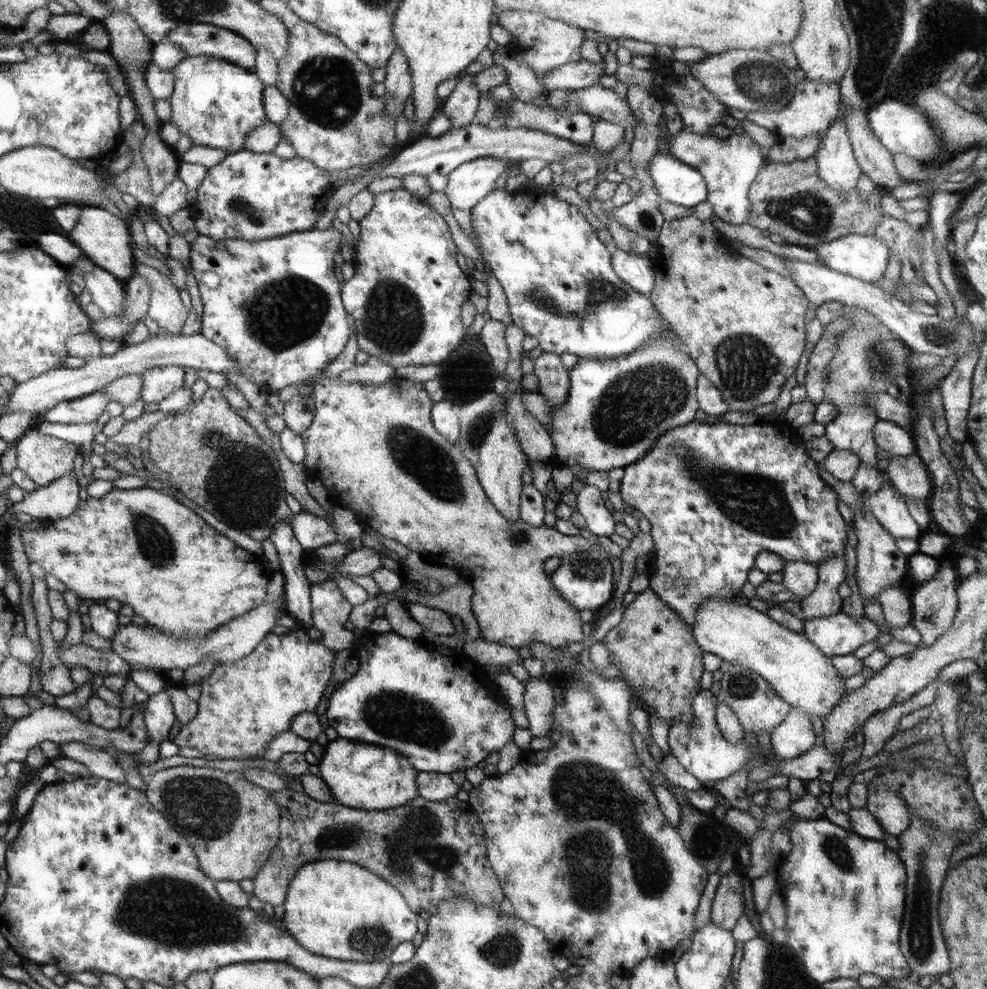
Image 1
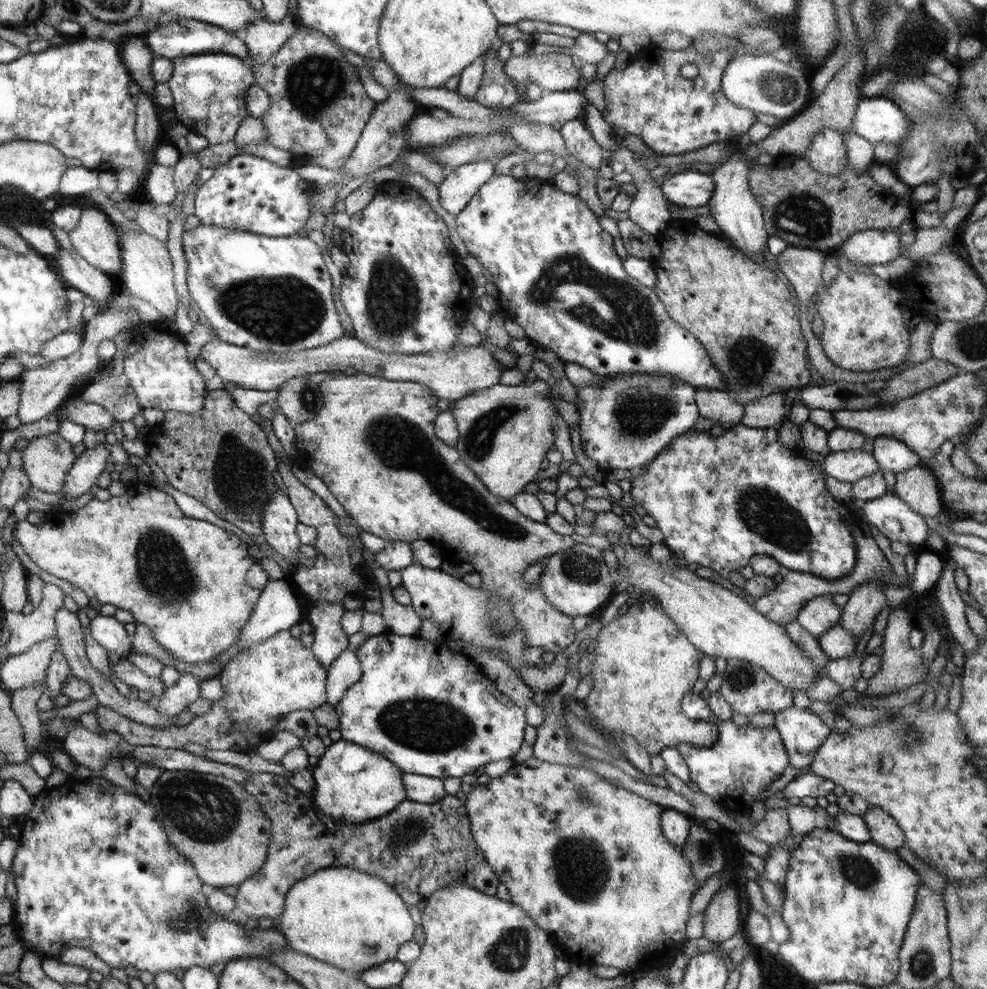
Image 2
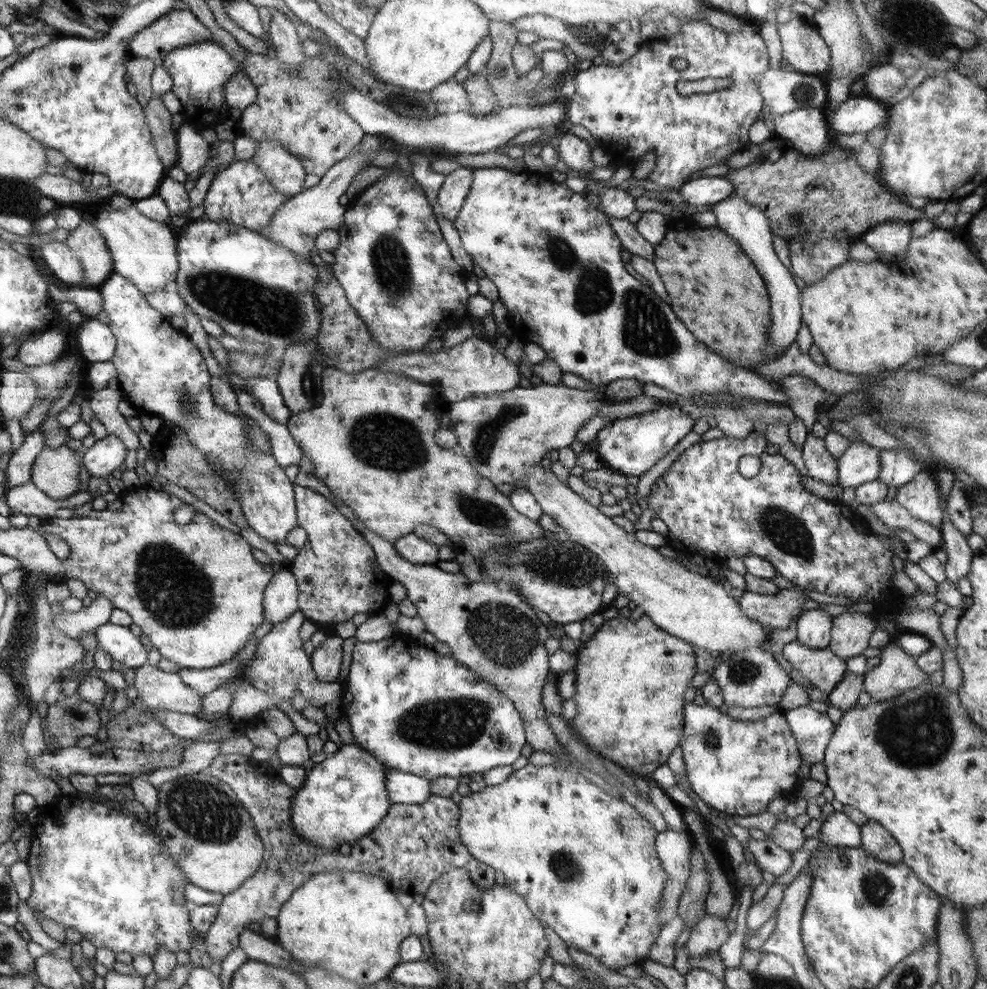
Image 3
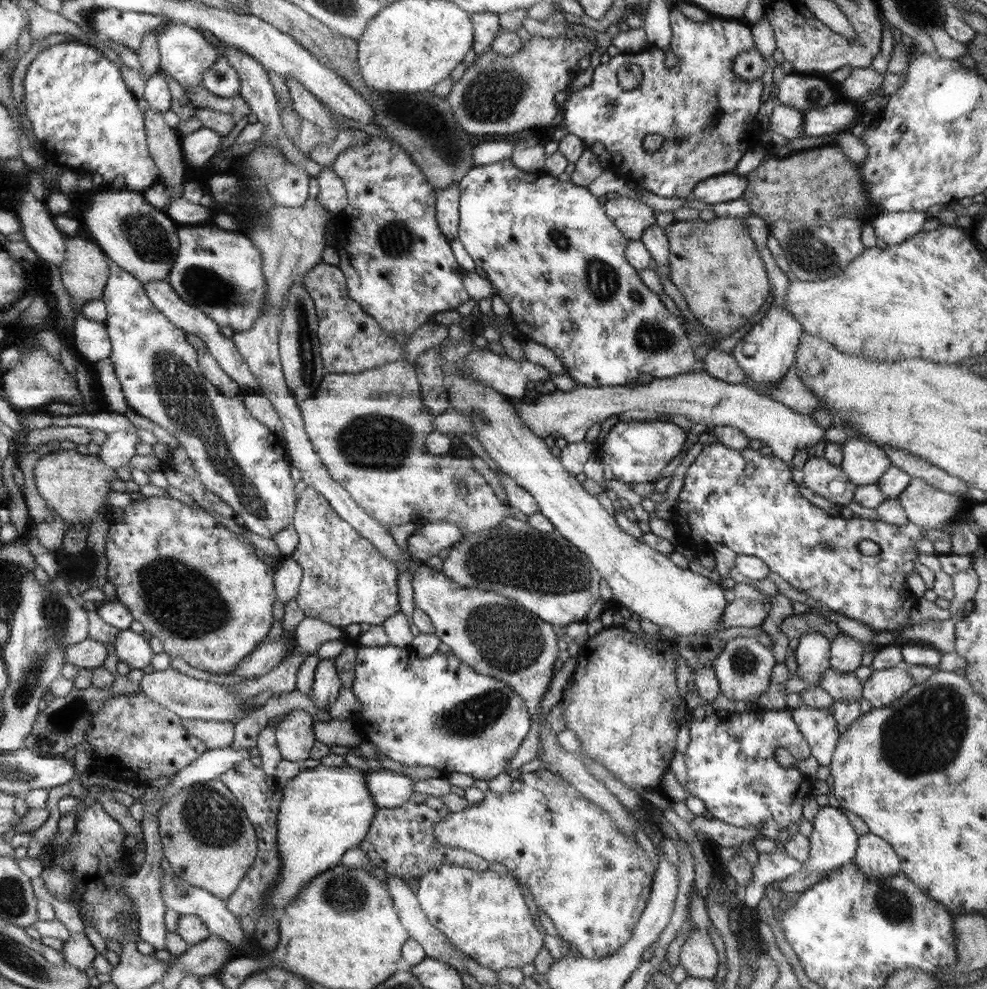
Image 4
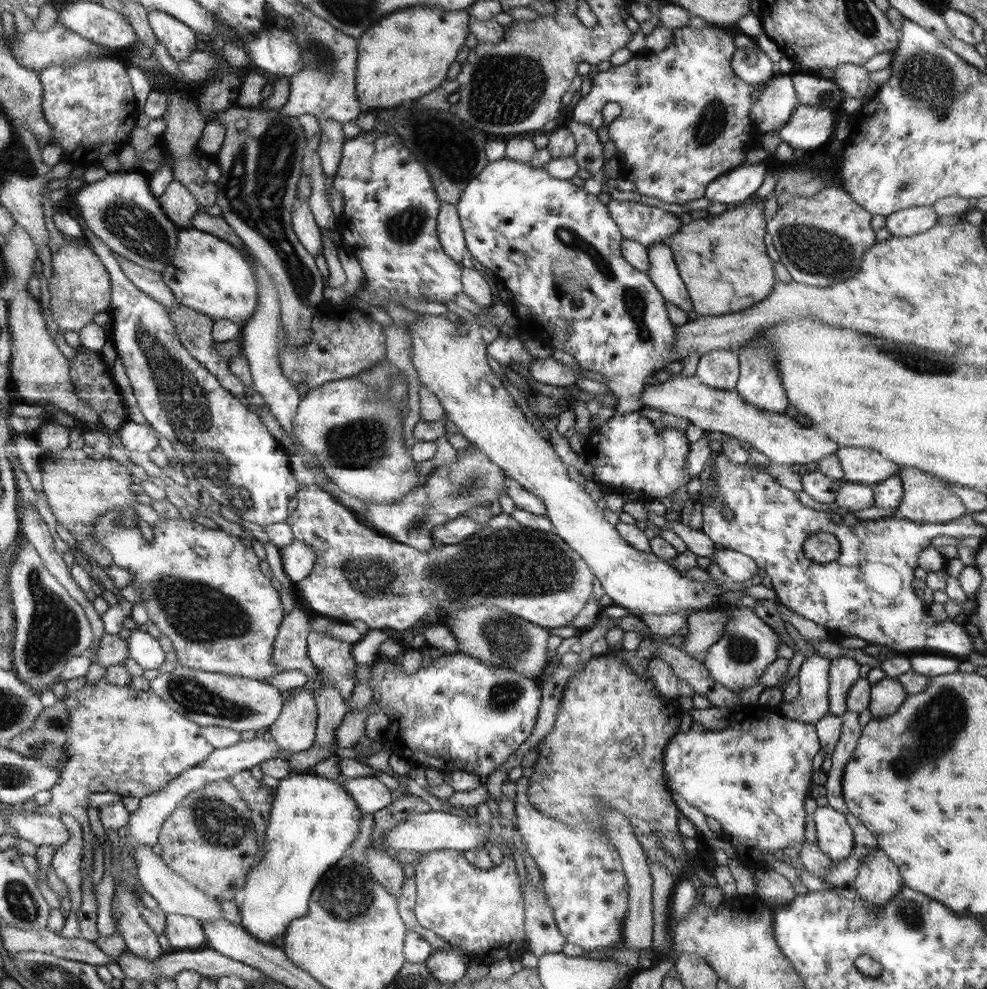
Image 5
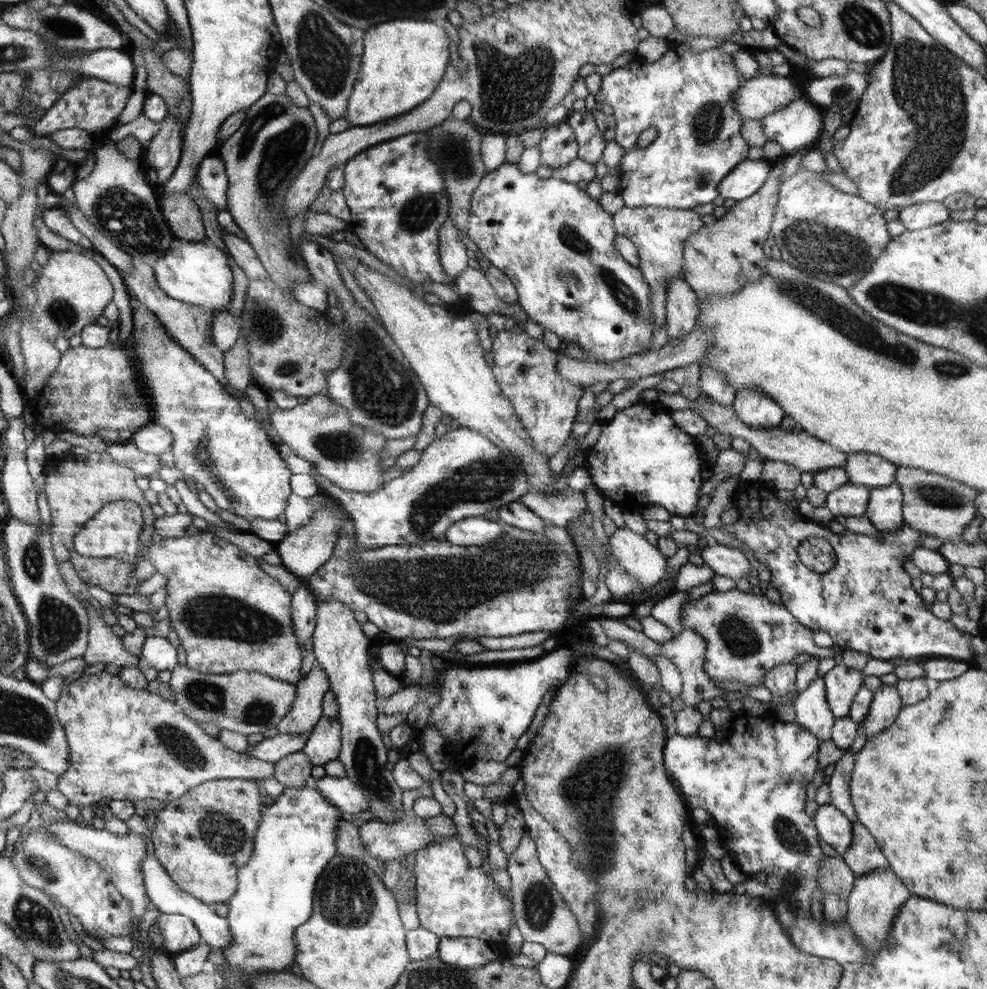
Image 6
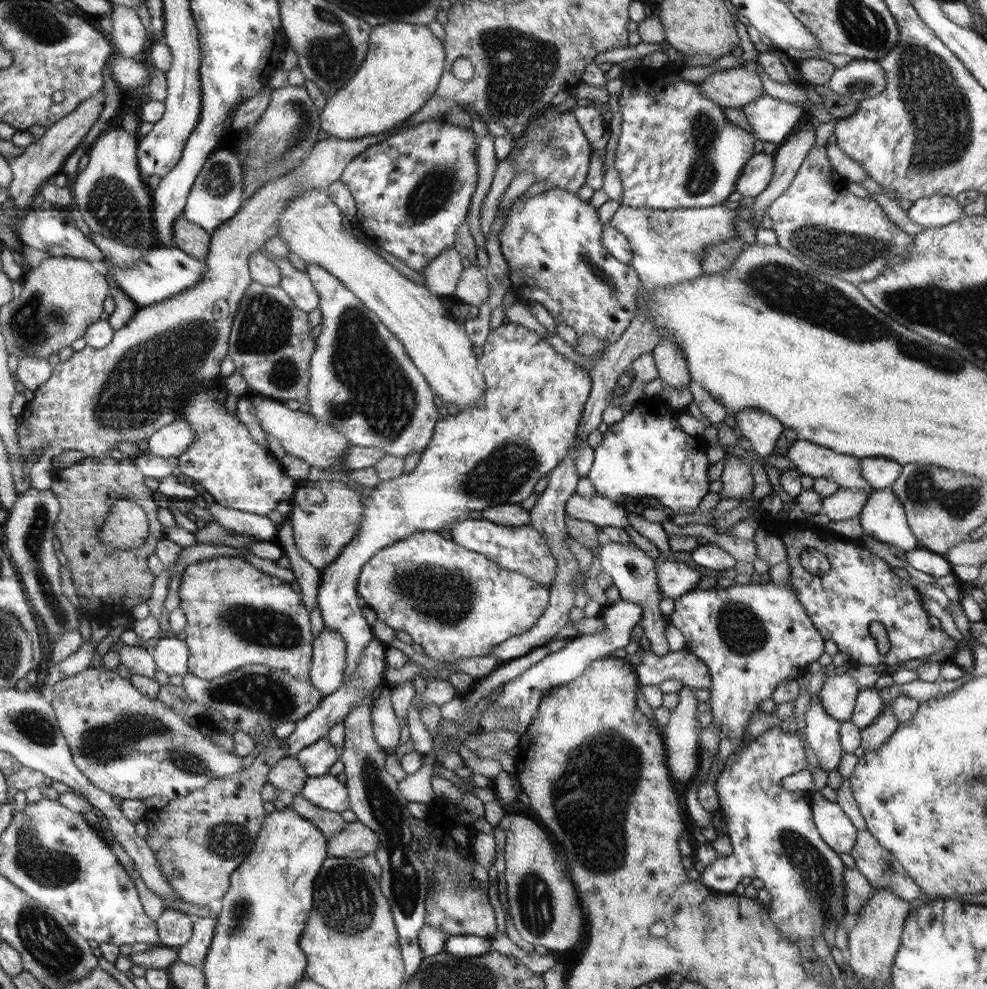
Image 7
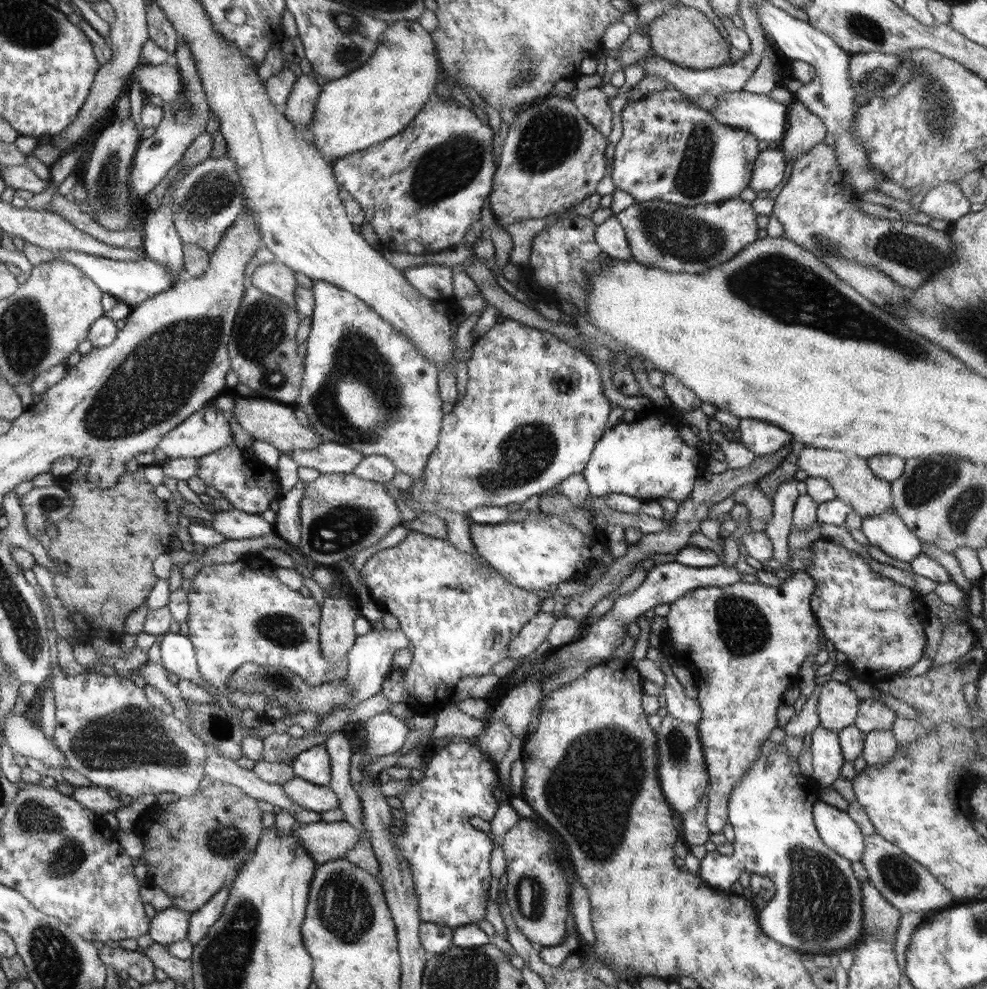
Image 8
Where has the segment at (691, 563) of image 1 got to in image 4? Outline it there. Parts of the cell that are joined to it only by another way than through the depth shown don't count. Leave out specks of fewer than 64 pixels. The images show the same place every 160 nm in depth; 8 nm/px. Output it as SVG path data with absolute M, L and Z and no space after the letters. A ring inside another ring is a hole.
M710 444L702 449L700 454L696 456L694 462L691 463L689 468L686 470L684 485L678 494L677 503L673 512L671 513L670 522L675 526L678 540L676 544L684 546L684 548L695 550L697 553L702 554L705 550L709 550L715 544L722 544L736 552L737 555L748 555L764 561L770 572L776 572L779 574L796 590L805 592L808 596L824 603L836 614L846 616L846 618L853 618L864 624L867 624L872 628L875 633L877 632L890 632L898 629L904 630L905 627L909 626L909 612L914 608L917 597L907 589L905 585L905 578L908 573L916 570L914 568L914 559L918 556L916 554L916 543L923 537L922 528L913 522L908 521L908 524L904 526L896 526L895 524L888 524L880 520L874 521L864 518L852 517L850 520L842 516L834 516L824 511L824 509L810 503L808 499L802 497L799 491L799 486L792 480L792 474L790 470L790 464L784 462L781 458L774 455L761 454L759 450L753 450L752 448L744 448L744 450L734 450L724 446L724 444ZM748 463L754 463L756 470L752 474L746 474L744 467ZM861 540L872 540L878 544L880 553L875 556L865 556L858 549L858 544Z

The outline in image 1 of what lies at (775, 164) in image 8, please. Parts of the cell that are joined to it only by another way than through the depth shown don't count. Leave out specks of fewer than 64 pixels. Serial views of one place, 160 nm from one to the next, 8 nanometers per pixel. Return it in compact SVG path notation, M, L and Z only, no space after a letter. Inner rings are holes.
M658 150L646 171L663 202L693 208L707 201L708 188L702 174L692 166Z

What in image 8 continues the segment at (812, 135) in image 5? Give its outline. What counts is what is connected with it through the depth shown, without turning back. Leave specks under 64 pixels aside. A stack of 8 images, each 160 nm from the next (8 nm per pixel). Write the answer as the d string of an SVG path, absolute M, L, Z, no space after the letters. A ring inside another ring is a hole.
M746 91L727 92L717 97L717 106L708 110L718 122L753 134L758 140L776 142L784 138L787 125L787 109L784 104L774 101L765 94Z

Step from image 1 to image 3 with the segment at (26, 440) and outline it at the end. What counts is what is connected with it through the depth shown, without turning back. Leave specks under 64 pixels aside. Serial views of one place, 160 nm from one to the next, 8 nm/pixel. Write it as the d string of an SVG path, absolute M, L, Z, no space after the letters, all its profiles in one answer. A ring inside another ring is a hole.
M67 445L46 447L32 464L31 482L50 498L67 499L71 494L80 492L78 476L81 460L79 451Z

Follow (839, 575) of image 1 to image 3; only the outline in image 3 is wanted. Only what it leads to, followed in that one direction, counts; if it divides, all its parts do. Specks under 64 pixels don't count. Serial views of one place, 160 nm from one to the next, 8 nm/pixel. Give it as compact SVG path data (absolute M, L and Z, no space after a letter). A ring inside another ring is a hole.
M824 609L804 610L796 620L797 641L814 650L826 650L831 640L832 618Z

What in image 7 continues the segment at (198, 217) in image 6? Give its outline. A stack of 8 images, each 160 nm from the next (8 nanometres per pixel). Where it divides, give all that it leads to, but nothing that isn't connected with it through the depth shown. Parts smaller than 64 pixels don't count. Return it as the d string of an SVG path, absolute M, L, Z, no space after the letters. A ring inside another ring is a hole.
M183 216L175 224L175 246L187 251L194 258L205 260L209 251L211 234Z

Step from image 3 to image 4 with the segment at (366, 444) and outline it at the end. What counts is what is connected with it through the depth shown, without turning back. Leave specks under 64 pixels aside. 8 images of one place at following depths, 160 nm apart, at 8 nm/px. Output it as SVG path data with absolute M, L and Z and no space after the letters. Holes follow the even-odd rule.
M400 359L361 373L327 372L316 396L298 401L298 406L310 443L330 476L387 529L411 522L415 514L426 522L455 523L466 539L476 532L498 526L511 516L511 507L496 497L482 474L474 469L471 459L426 452L426 430L432 428L435 418L423 401L422 383L412 363Z

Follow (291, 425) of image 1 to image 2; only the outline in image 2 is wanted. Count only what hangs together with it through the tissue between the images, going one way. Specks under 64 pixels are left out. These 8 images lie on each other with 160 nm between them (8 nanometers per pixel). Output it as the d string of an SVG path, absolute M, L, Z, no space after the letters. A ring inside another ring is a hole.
M298 376L287 380L279 389L277 408L293 424L312 420L323 405L319 383L308 376Z

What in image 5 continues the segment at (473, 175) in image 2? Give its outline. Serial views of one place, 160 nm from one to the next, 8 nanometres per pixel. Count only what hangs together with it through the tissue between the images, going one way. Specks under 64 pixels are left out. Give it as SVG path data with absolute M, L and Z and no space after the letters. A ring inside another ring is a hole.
M444 204L439 215L439 242L456 262L461 262L469 252L458 208L454 204Z

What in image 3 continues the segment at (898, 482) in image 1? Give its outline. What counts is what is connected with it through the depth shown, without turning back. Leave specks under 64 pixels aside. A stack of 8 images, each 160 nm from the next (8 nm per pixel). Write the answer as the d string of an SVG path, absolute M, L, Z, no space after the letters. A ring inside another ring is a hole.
M916 473L910 482L897 488L895 499L918 520L939 526L942 518L937 482L926 473Z

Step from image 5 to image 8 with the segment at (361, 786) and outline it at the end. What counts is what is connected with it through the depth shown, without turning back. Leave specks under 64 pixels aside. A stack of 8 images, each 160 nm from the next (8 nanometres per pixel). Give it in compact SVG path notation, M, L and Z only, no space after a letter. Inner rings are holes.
M292 778L282 785L282 790L304 809L317 813L334 810L340 806L339 797L330 786L316 786L304 778Z

